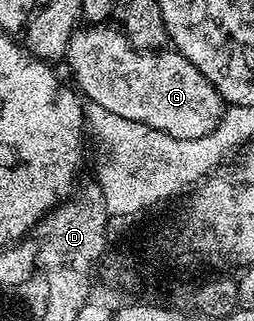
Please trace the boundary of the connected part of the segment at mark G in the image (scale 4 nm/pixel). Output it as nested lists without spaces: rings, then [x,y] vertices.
[[[104,22],[76,27],[65,53],[65,64],[75,75],[74,87],[84,97],[87,95],[95,108],[104,108],[109,114],[129,118],[129,122],[141,122],[153,130],[186,140],[201,138],[219,125],[225,111],[223,100],[189,58],[174,50],[132,48],[130,39],[118,27],[109,25]]]

